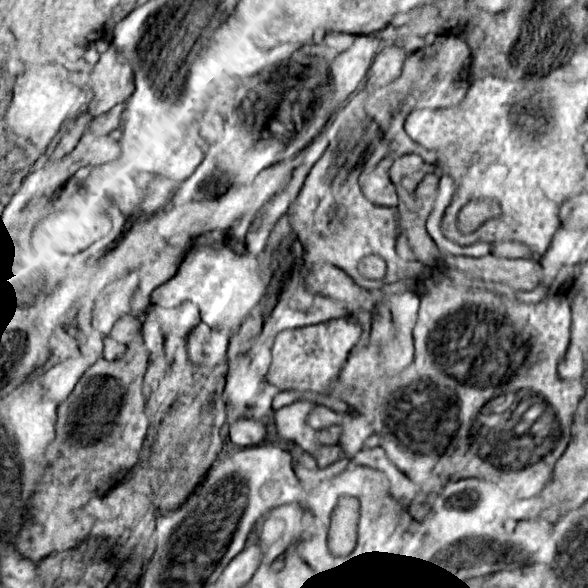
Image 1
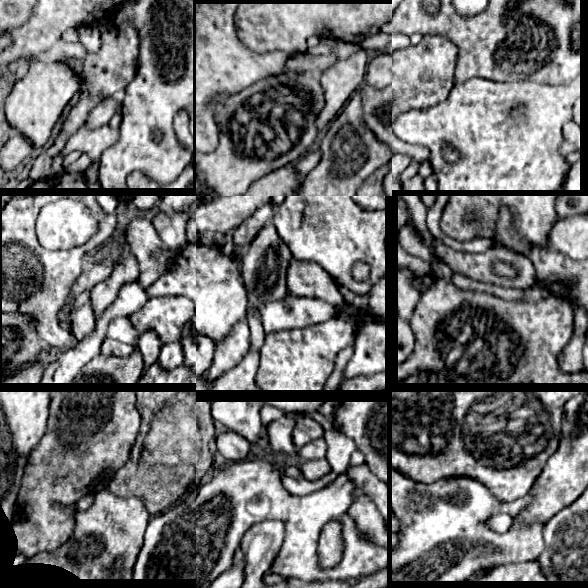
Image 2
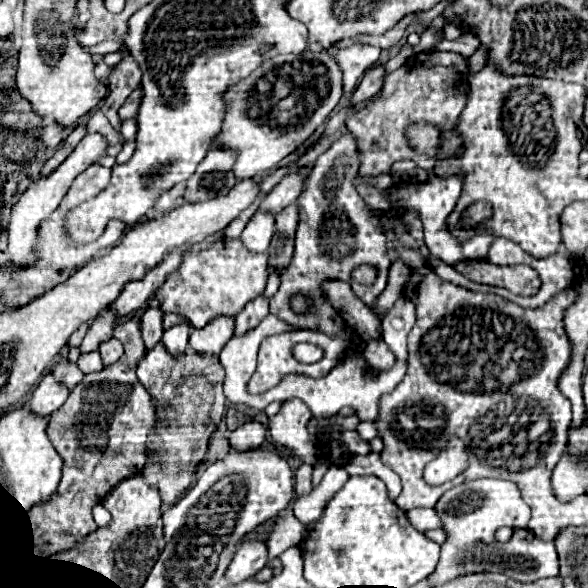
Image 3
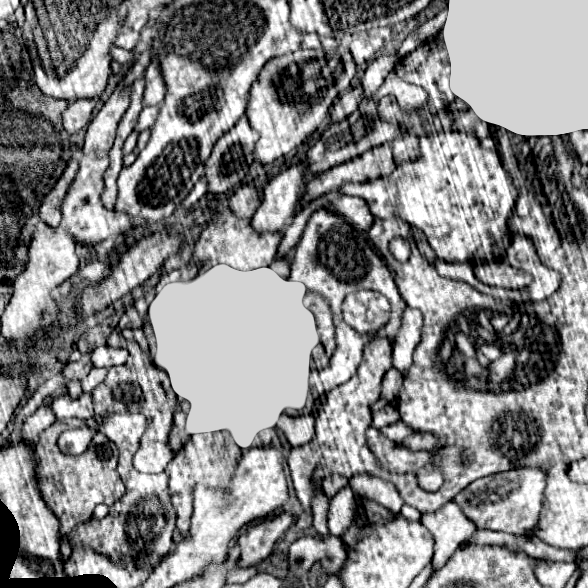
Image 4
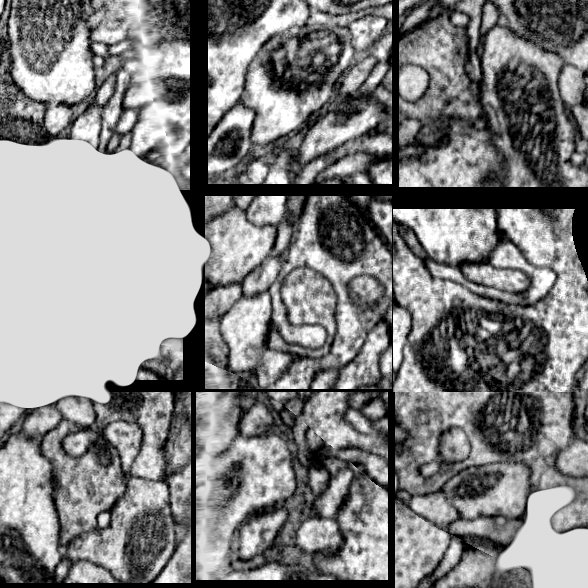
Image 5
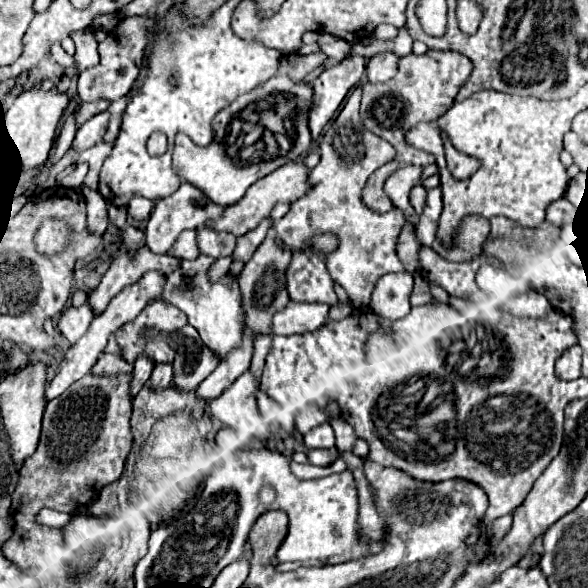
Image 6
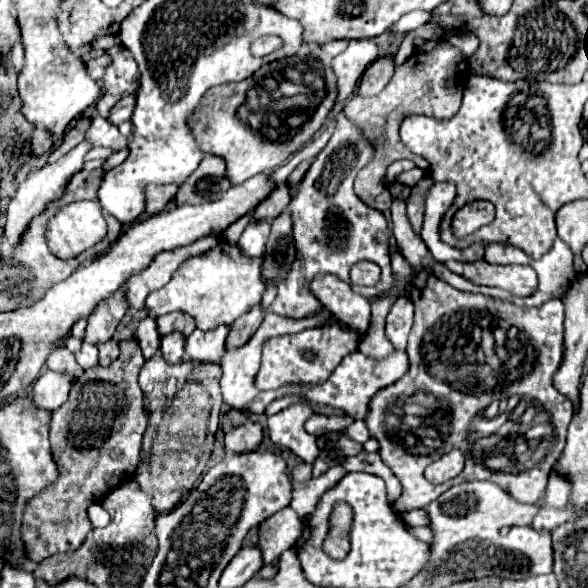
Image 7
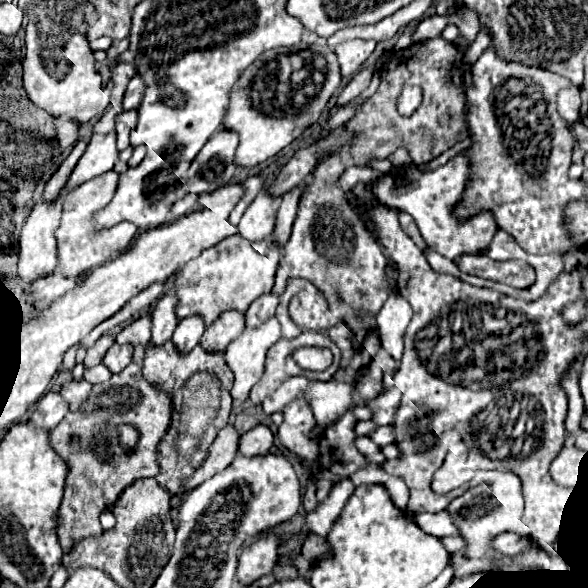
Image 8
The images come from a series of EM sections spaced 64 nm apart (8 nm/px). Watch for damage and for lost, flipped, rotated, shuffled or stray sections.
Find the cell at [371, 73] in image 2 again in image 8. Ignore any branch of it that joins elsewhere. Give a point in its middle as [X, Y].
[358, 84]

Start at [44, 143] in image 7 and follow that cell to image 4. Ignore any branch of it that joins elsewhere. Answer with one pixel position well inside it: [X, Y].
[76, 117]

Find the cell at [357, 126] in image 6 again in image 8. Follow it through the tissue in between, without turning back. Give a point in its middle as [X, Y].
[331, 246]

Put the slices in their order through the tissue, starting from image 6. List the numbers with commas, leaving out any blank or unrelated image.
6, 2, 1, 7, 3, 8, 5, 4

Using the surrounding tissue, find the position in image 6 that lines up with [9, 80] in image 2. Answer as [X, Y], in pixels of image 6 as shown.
[8, 91]

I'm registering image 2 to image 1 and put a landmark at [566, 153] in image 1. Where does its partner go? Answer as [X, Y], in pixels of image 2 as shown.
[551, 152]

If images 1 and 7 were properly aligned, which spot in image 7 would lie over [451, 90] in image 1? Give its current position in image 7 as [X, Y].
[445, 96]

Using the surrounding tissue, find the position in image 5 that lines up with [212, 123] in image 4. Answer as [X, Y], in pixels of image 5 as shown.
[216, 99]

